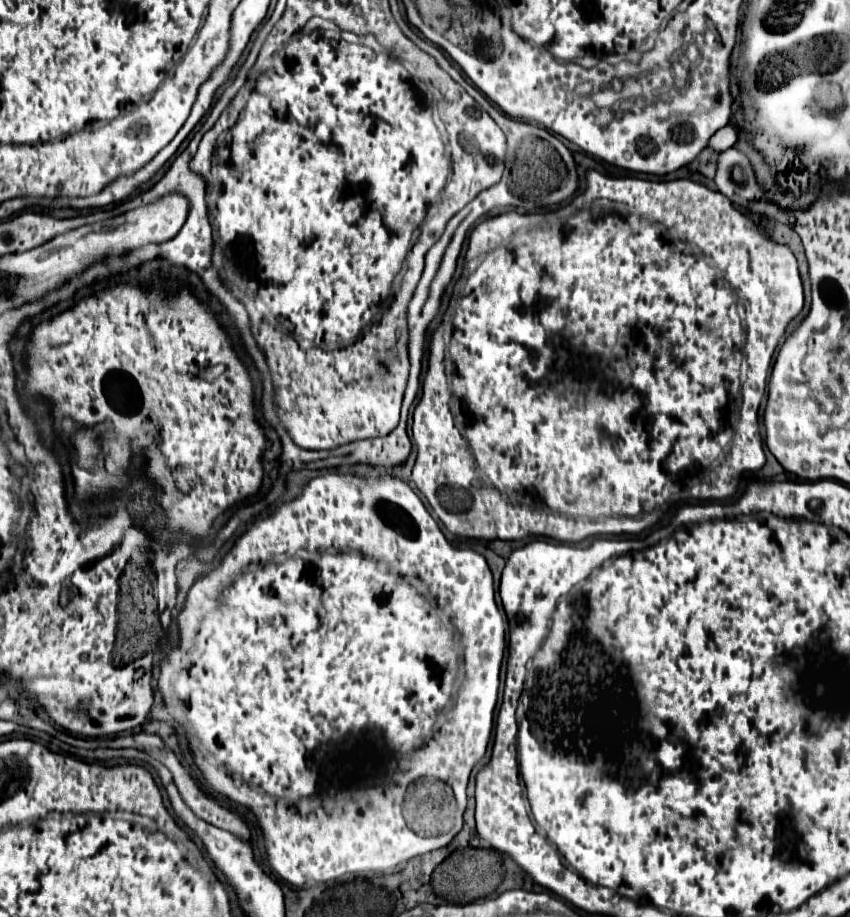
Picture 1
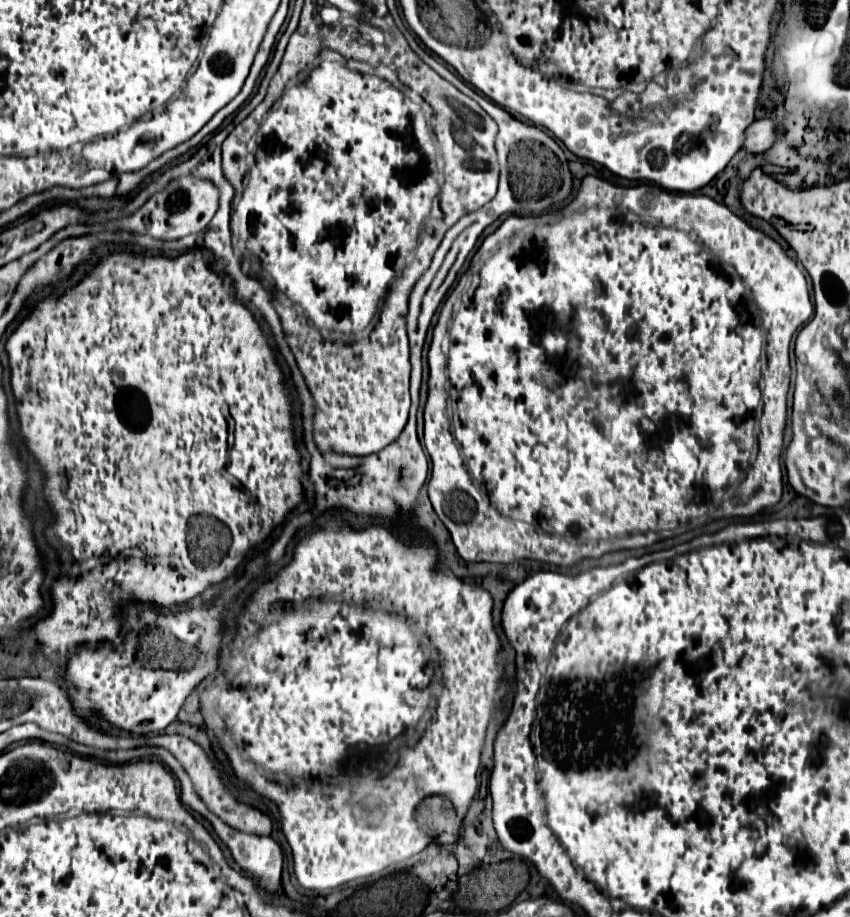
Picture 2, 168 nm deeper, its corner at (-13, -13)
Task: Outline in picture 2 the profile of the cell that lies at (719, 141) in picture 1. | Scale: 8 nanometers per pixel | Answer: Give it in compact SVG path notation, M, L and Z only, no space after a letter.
M766 118L764 120L756 120L744 132L742 150L752 152L752 154L762 154L762 152L766 152L772 146L774 140L776 140L774 122L766 120Z

